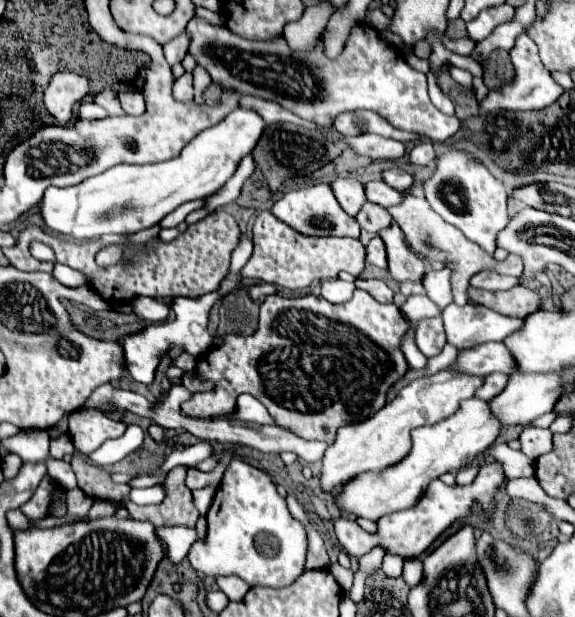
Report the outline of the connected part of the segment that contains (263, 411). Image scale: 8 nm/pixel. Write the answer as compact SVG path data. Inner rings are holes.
M241 394L237 398L237 410L233 414L215 416L215 418L241 418L241 420L253 422L253 424L271 424L271 426L275 424L275 420L267 412L267 408L257 398L253 398L249 394Z

